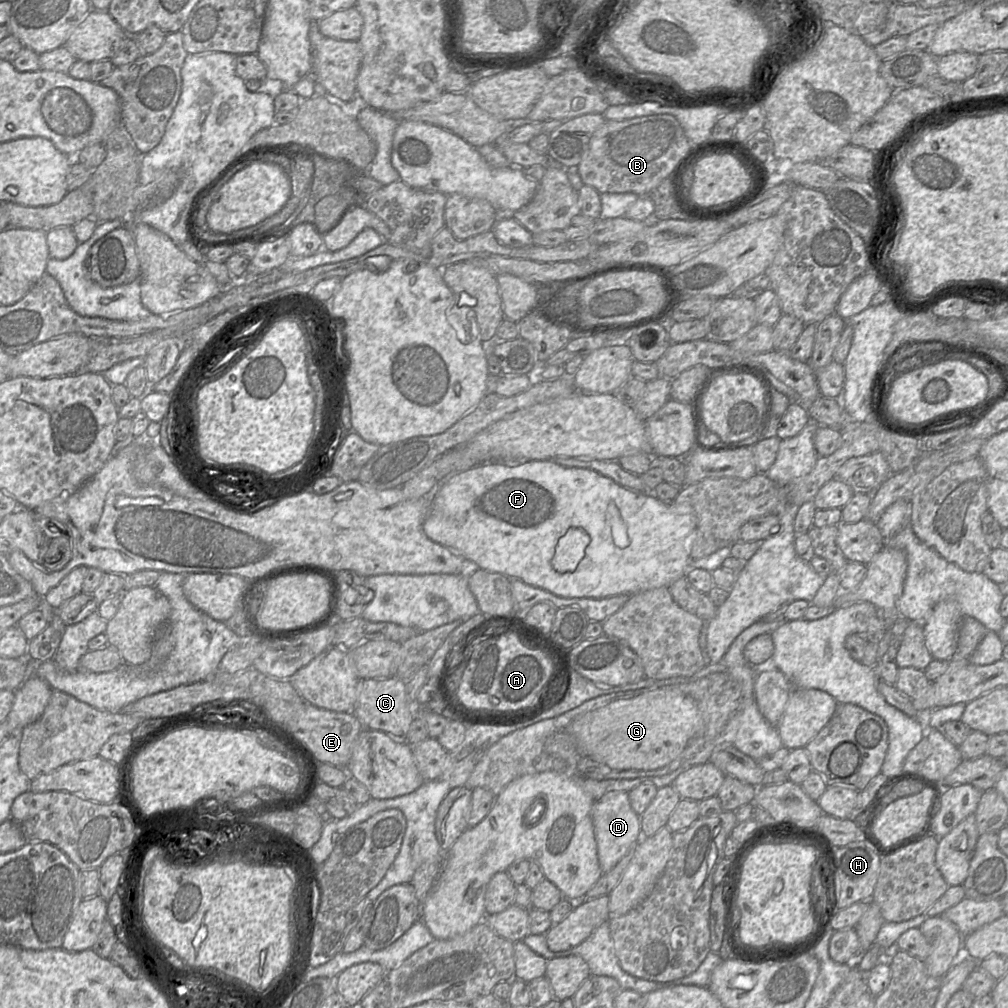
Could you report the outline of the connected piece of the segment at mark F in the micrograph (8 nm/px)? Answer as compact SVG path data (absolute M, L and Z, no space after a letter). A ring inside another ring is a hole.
M533 460L515 467L504 463L487 462L466 471L450 475L432 493L431 509L423 522L423 530L432 541L449 549L460 551L464 558L474 562L481 570L496 572L508 578L517 578L524 583L543 589L561 598L604 598L626 594L632 595L659 587L669 587L688 572L688 558L692 542L697 533L697 518L693 514L679 514L673 510L669 502L657 499L653 492L637 492L623 487L609 477L585 468L565 467L550 460ZM569 528L582 528L590 537L584 557L572 572L559 573L552 566L555 547L558 540Z

